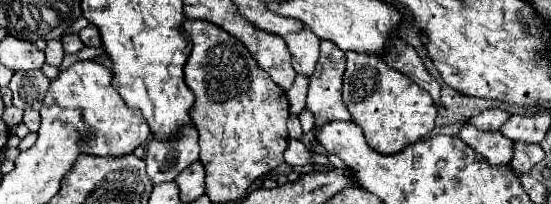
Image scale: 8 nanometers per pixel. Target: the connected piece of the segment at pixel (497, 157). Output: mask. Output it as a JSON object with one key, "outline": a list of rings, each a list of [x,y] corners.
{"outline":[[[469,120],[461,126],[459,138],[467,142],[473,150],[483,154],[489,164],[509,164],[511,162],[511,150],[513,142],[505,138],[501,132],[479,132]]]}

